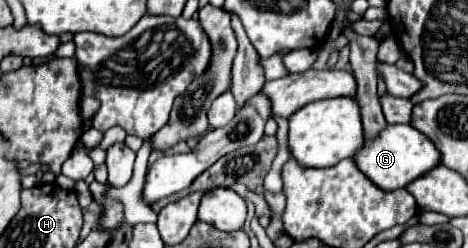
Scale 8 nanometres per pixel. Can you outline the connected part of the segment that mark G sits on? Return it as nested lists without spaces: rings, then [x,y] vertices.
[[[390,125],[374,141],[368,141],[364,145],[364,151],[360,151],[360,155],[354,155],[354,161],[358,163],[360,171],[382,191],[396,191],[436,169],[442,163],[442,157],[434,143],[412,125]]]

